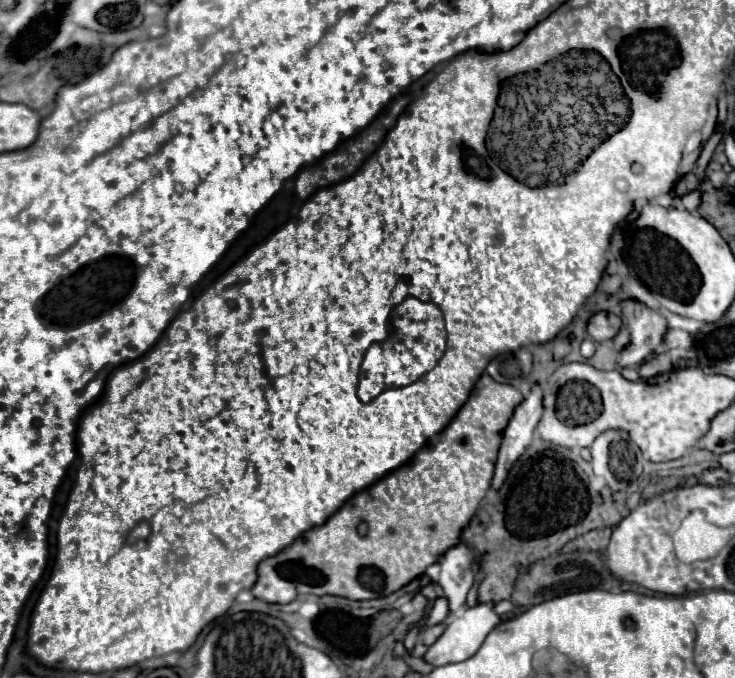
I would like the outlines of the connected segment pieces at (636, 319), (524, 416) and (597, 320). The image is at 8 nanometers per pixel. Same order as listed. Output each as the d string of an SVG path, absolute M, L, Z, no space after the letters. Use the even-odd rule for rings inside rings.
M622 300L624 324L632 324L632 344L620 352L620 368L642 364L662 342L668 330L666 316L640 300Z
M532 386L532 392L516 408L508 428L504 430L502 446L498 452L496 470L494 470L494 478L492 478L494 490L500 490L512 464L528 450L534 428L540 422L540 416L542 416L542 390L540 390L540 386Z
M598 312L588 322L588 334L596 342L606 342L606 340L612 340L618 334L620 326L622 326L620 316L606 314L606 312Z

